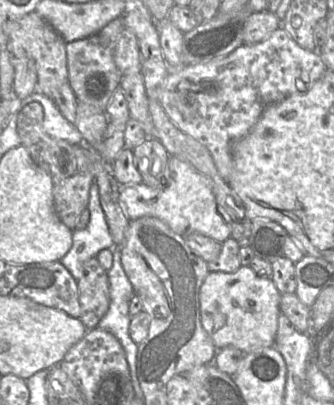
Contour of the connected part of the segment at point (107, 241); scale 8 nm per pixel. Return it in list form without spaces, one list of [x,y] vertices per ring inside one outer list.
[[[95,180],[90,186],[88,209],[90,218],[87,227],[72,230],[72,246],[60,260],[77,281],[82,276],[85,261],[115,245],[101,207],[99,186]]]

